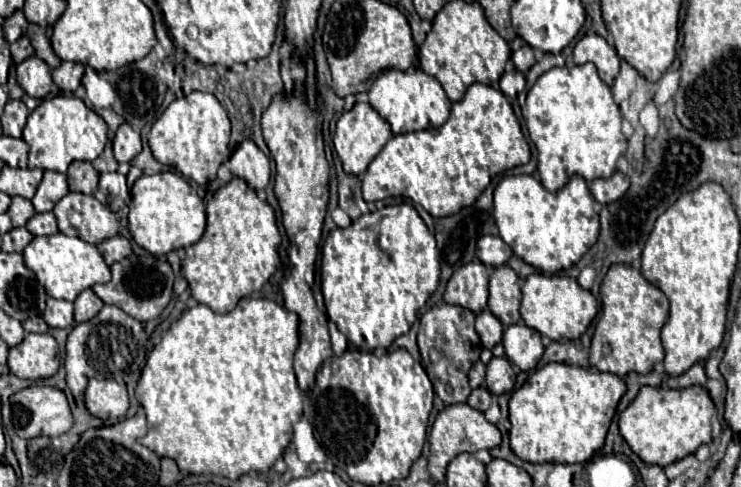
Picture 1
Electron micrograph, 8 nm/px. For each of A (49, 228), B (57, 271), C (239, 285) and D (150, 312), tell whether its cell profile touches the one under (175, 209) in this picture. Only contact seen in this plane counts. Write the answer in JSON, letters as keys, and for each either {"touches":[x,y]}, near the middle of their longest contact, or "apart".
{"A":"apart","B":"apart","C":{"touches":[203,231]},"D":{"touches":[154,255]}}

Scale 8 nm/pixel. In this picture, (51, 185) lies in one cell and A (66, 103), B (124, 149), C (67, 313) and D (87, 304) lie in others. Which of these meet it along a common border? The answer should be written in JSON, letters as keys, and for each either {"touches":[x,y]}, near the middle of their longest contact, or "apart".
{"A":{"touches":[54,171]},"B":"apart","C":"apart","D":"apart"}

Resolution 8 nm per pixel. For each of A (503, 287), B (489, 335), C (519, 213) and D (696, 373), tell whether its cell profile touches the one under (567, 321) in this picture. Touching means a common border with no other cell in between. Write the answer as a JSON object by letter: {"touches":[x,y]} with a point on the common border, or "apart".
{"A":{"touches":[520,302]},"B":"apart","C":{"touches":[549,273]},"D":"apart"}

